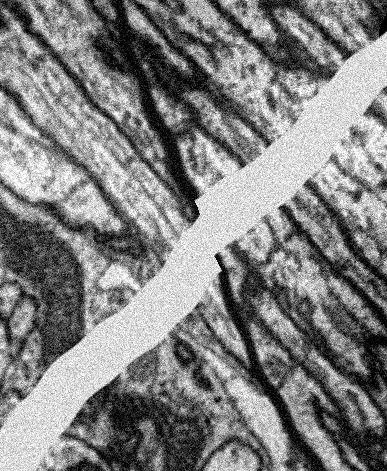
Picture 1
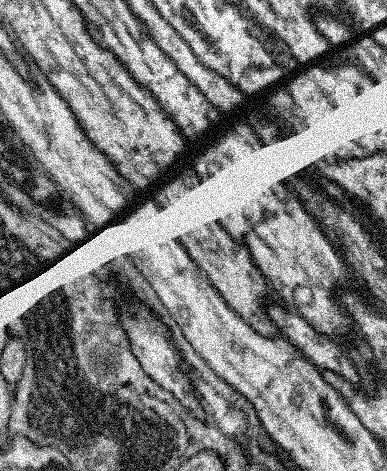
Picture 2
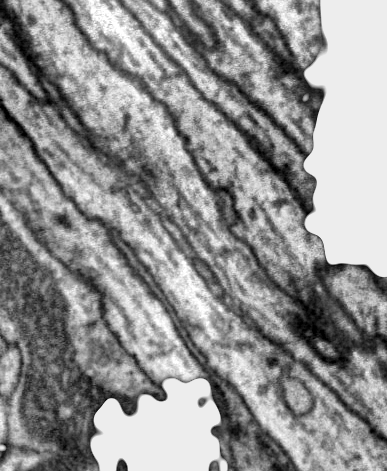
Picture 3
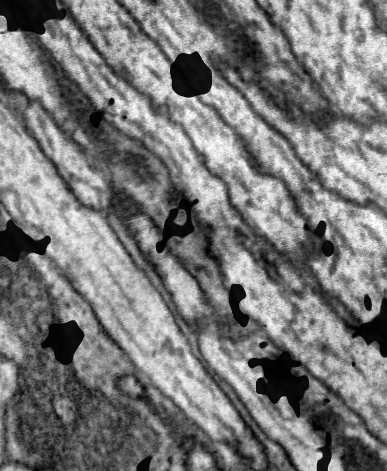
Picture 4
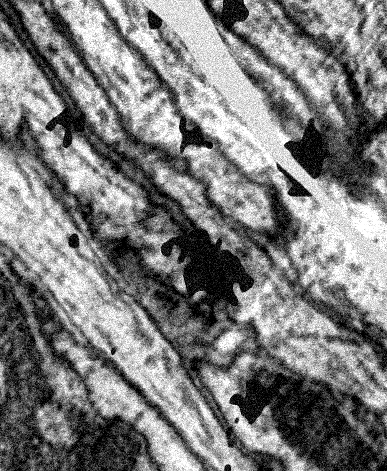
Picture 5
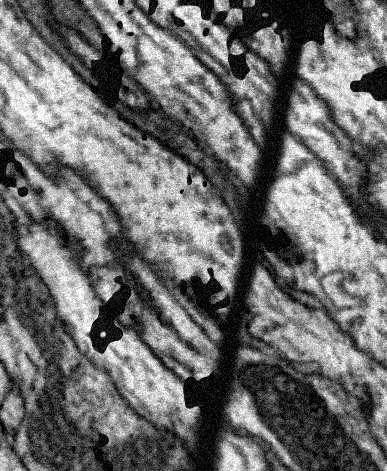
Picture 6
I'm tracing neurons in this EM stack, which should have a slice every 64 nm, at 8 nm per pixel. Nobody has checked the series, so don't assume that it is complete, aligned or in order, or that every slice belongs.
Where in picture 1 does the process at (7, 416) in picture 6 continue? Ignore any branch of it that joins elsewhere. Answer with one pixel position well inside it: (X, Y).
(21, 324)

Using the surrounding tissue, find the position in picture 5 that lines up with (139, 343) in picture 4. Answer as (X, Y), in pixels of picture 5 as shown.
(125, 356)

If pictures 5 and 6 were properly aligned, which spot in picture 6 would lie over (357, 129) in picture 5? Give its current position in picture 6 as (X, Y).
(328, 136)

